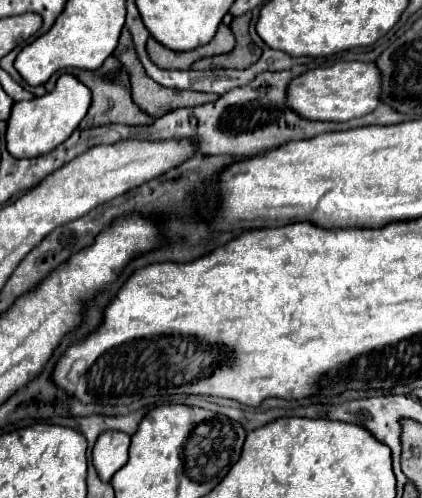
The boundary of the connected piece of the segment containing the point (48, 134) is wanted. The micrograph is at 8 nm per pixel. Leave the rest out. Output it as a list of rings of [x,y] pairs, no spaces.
[[[70,74],[58,78],[52,92],[14,102],[8,124],[6,124],[6,150],[16,158],[36,158],[52,152],[58,144],[62,144],[82,122],[90,106],[90,90]]]

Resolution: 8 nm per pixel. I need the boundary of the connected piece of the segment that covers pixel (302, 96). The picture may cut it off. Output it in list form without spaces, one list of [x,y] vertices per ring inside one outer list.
[[[338,62],[330,68],[314,68],[296,76],[286,88],[286,106],[306,120],[346,122],[372,112],[380,100],[380,74],[374,62]]]

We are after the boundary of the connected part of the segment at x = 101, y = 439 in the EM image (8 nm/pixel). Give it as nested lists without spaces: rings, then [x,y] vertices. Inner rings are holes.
[[[104,432],[98,436],[92,450],[92,462],[102,482],[110,482],[110,478],[126,464],[128,446],[130,436],[124,432]]]

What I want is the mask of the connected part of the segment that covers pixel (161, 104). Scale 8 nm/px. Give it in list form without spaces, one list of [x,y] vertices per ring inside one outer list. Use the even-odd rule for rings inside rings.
[[[124,28],[120,34],[120,42],[116,46],[116,52],[112,54],[114,58],[118,58],[124,68],[130,74],[130,86],[132,86],[132,100],[148,114],[152,114],[154,118],[158,118],[160,114],[178,108],[184,102],[178,102],[178,90],[168,90],[160,84],[156,84],[152,78],[146,76],[136,50],[132,48],[132,38],[128,36],[128,30]]]

